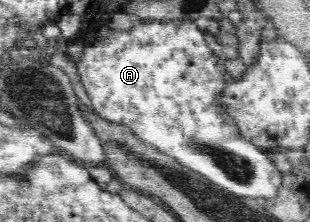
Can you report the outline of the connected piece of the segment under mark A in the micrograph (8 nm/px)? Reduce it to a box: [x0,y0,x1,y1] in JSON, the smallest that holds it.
[75,20,282,201]

